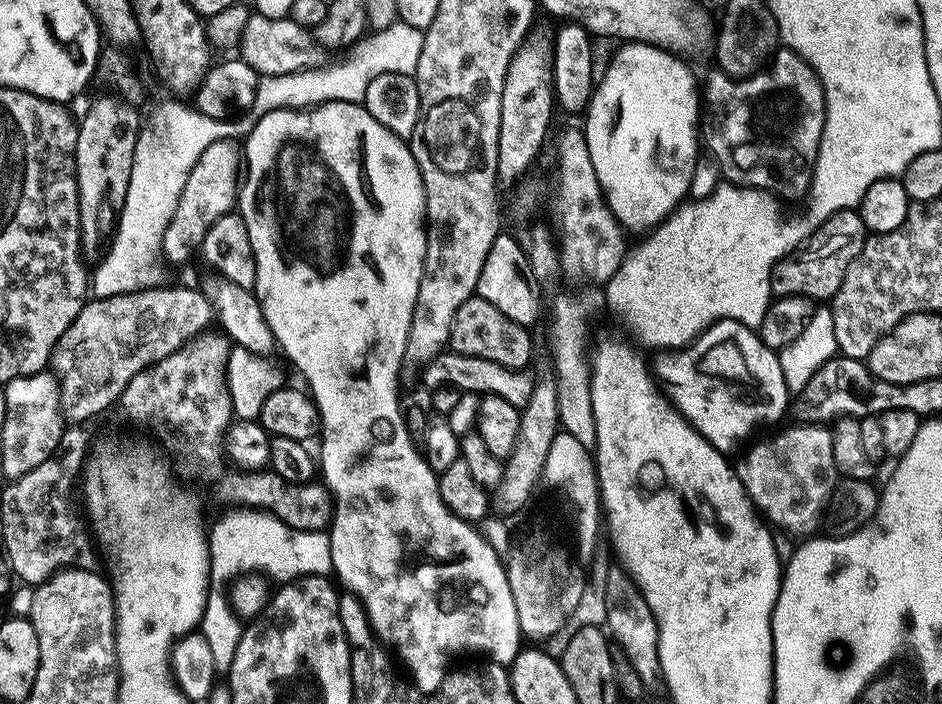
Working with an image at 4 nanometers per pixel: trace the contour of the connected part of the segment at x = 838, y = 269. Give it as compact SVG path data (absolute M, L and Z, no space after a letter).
M844 208L840 212L836 212L822 223L815 225L811 230L813 232L809 236L807 233L791 252L787 252L773 266L770 274L773 297L806 296L816 302L831 301L832 297L836 295L836 291L842 286L842 278L846 274L850 262L854 262L854 258L862 250L866 239L866 229L859 211L850 208Z

